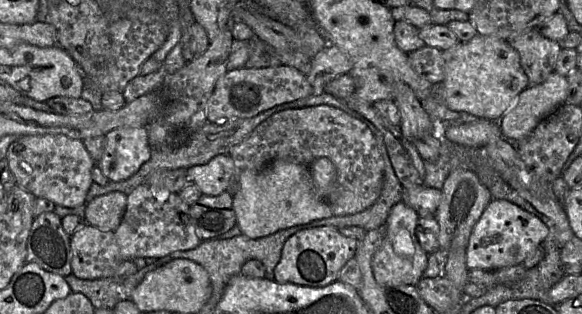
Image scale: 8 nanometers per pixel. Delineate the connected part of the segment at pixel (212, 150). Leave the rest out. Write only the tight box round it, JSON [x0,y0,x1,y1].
[86,92,366,204]

